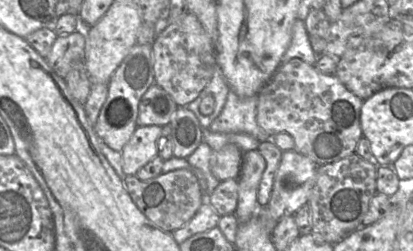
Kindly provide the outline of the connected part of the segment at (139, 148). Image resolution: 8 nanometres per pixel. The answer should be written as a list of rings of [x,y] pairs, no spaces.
[[[137,126],[129,141],[124,145],[122,168],[126,176],[135,175],[140,168],[158,155],[158,139],[163,126]]]

